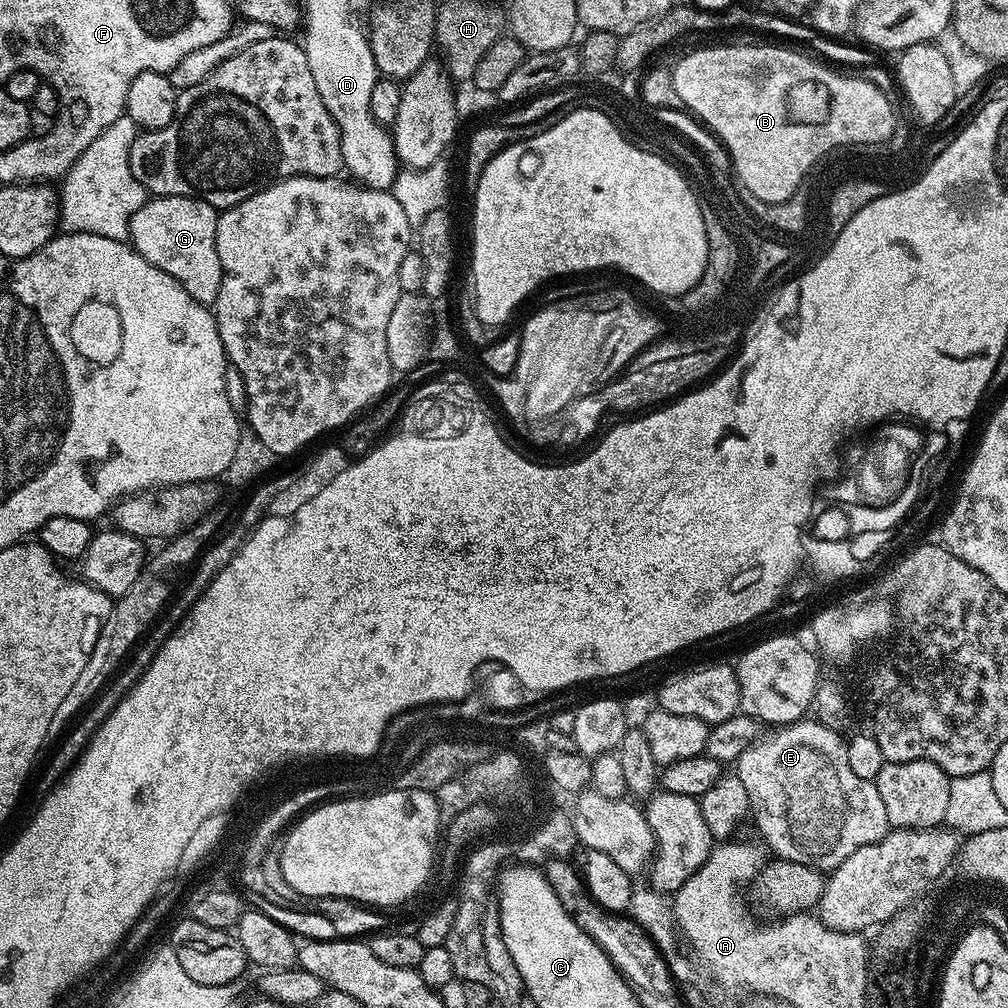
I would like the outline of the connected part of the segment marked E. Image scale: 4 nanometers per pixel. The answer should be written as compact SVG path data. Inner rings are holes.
M816 718L797 720L794 724L786 724L769 731L772 733L768 737L765 735L763 738L753 741L752 744L746 746L746 750L743 750L741 756L734 763L734 774L738 778L742 778L742 786L746 786L751 819L753 821L756 819L756 828L762 836L760 838L771 851L772 848L776 851L775 855L779 859L789 860L790 862L802 862L802 866L810 866L811 868L831 870L837 868L842 862L846 862L846 858L850 858L850 854L854 854L854 850L858 850L862 846L878 843L890 831L890 825L886 818L886 805L882 803L882 794L878 794L873 781L866 778L858 778L858 774L854 774L854 770L850 767L850 761L846 758L848 745L845 737L840 737L836 731L835 727L829 726Z

